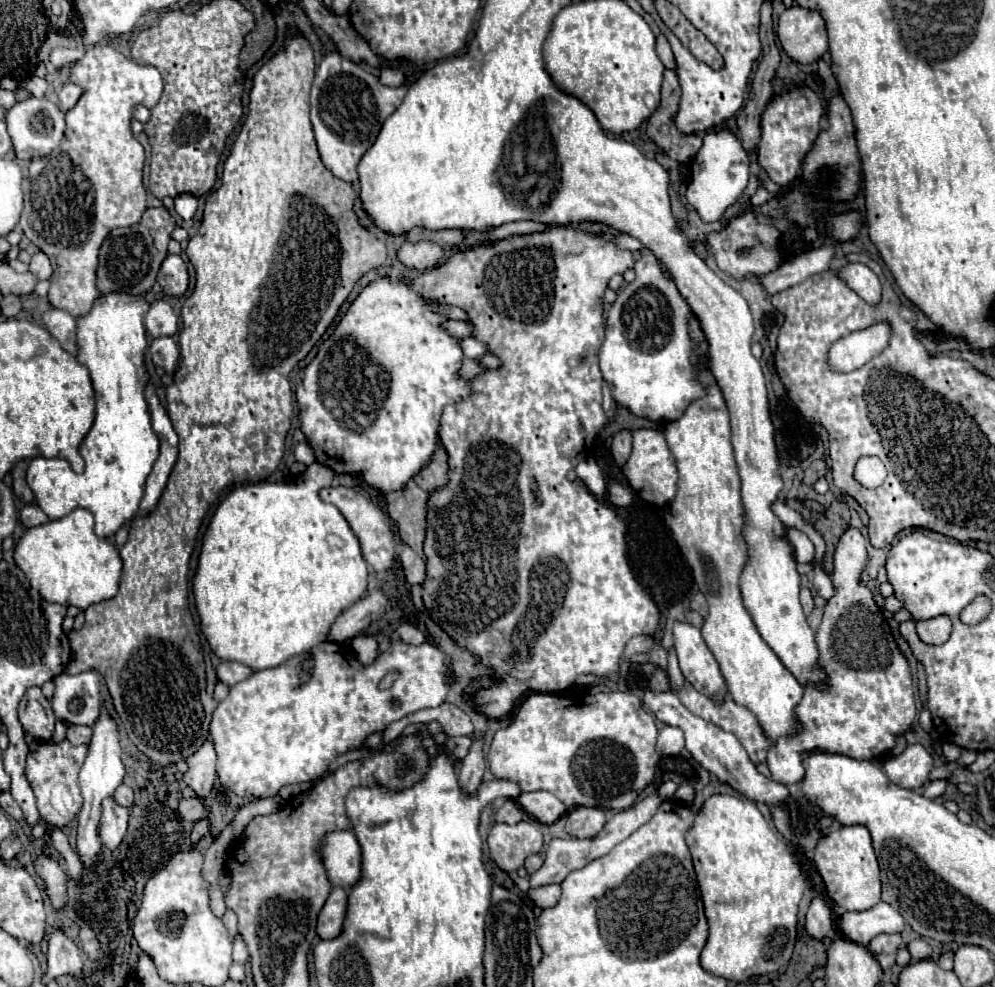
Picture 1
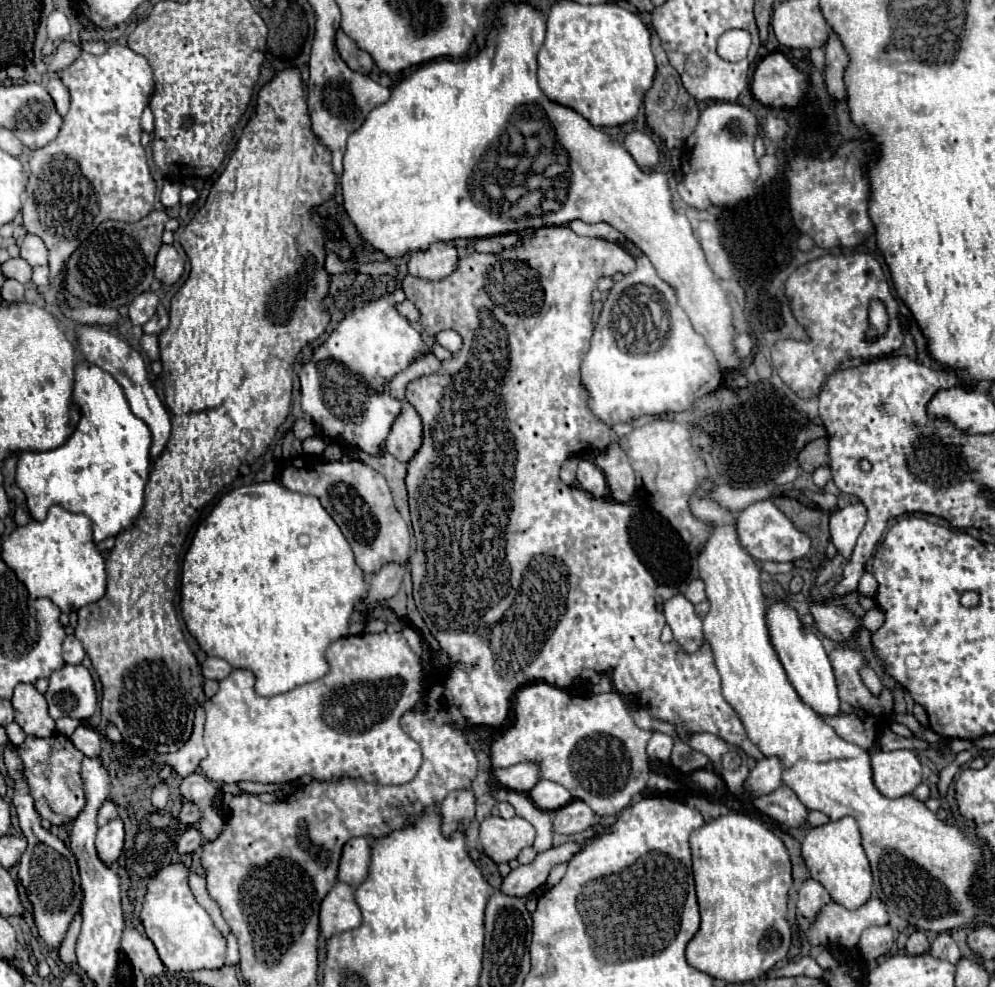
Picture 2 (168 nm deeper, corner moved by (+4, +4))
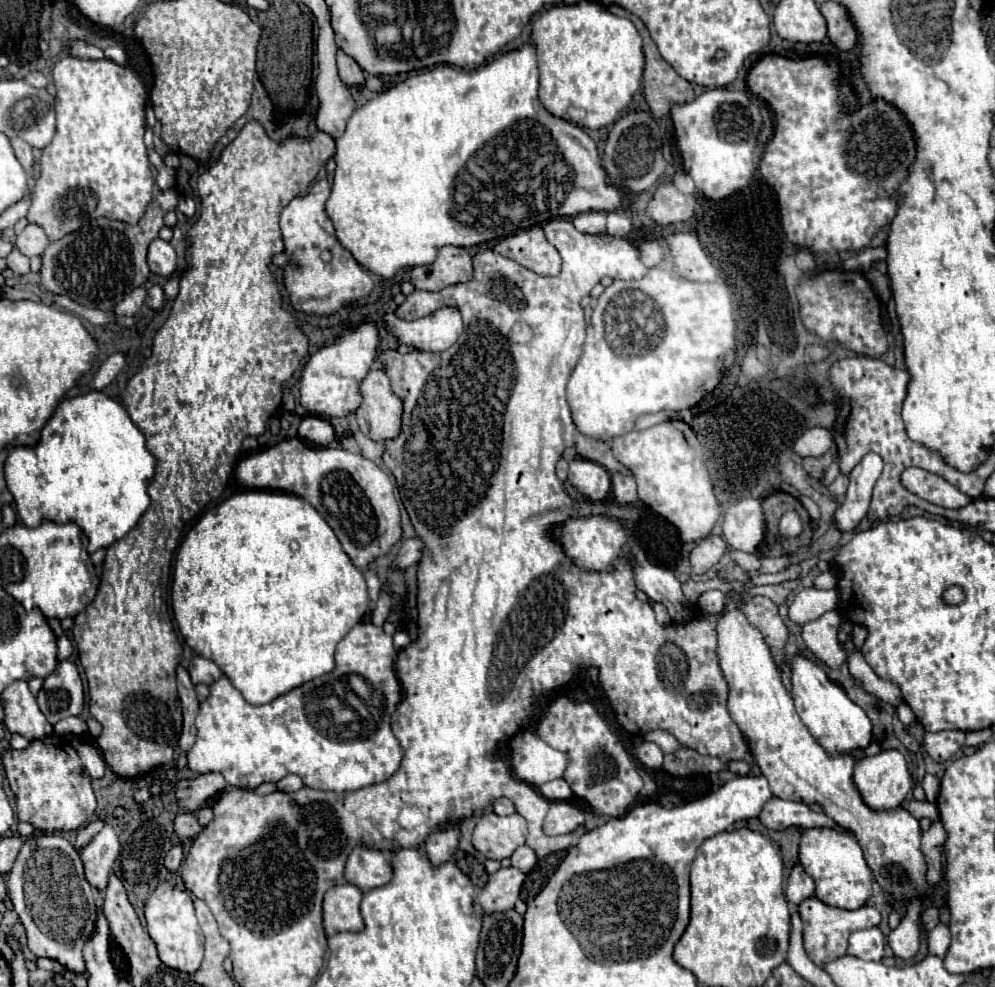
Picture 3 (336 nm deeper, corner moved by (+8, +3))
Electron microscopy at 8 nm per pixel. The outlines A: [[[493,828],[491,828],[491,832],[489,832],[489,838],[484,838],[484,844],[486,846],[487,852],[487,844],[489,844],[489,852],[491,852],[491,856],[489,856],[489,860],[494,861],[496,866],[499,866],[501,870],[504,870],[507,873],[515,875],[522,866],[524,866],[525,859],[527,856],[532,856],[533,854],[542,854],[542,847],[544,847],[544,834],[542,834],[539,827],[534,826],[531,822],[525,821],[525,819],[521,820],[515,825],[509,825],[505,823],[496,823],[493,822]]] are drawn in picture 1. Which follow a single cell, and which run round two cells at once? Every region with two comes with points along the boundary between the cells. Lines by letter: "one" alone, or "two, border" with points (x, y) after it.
A: one

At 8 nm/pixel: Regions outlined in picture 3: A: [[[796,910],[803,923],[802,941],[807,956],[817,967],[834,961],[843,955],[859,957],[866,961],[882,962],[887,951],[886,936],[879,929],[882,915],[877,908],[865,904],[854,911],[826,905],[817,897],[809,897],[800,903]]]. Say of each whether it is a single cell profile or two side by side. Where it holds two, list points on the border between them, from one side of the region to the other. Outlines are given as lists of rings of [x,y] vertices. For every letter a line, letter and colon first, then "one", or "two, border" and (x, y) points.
A: two, border (877, 926), (855, 930), (847, 939), (847, 953)

